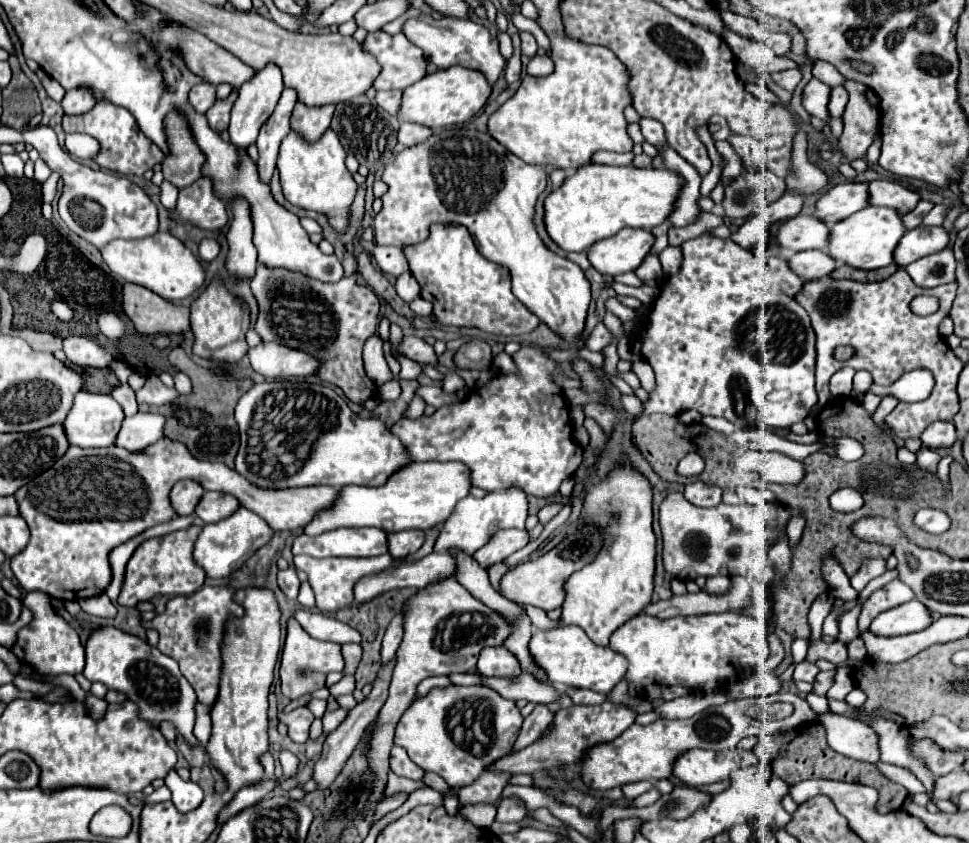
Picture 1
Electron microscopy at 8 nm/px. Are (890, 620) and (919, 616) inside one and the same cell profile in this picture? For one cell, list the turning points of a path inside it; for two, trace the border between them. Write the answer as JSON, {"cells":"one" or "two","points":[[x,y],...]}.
{"cells":"one","points":[[905,610]]}

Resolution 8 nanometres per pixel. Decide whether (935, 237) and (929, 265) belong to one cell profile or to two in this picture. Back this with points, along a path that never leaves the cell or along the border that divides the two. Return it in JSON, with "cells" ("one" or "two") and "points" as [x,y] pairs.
{"cells":"two","points":[[905,268],[917,259],[935,254],[947,247]]}

